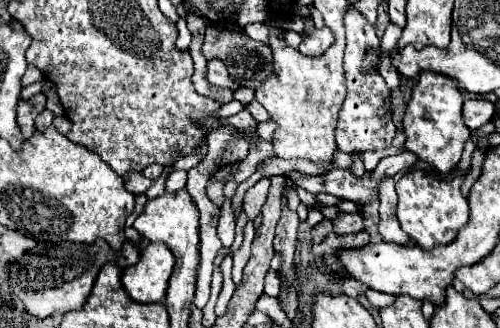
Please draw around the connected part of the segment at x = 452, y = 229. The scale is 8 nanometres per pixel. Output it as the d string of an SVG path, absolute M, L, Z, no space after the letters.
M415 170L415 172L409 172L405 174L397 184L397 196L399 196L399 204L397 204L397 218L401 222L401 228L403 232L409 234L411 240L415 240L415 244L423 250L431 250L433 246L439 246L439 244L451 244L459 230L469 222L469 204L467 200L461 196L459 188L461 188L461 182L463 178L453 178L453 180L437 180L433 176L427 176L423 174L421 170Z

